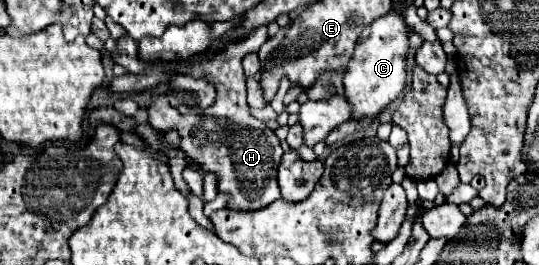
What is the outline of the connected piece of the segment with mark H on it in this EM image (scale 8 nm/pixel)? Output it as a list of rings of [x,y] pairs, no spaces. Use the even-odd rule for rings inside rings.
[[[261,25],[243,39],[217,37],[209,51],[193,55],[185,61],[169,61],[169,67],[173,65],[175,71],[191,77],[203,77],[217,89],[217,101],[213,107],[205,109],[205,113],[179,115],[177,109],[169,105],[165,95],[157,95],[151,107],[147,107],[147,123],[157,131],[177,129],[181,135],[181,147],[185,155],[189,159],[195,159],[203,167],[203,171],[217,173],[219,191],[231,195],[229,209],[237,211],[261,209],[281,197],[277,187],[277,165],[281,161],[283,149],[279,145],[277,135],[271,129],[267,129],[265,123],[253,119],[253,115],[249,113],[247,83],[241,67],[241,59],[247,53],[257,53],[259,47],[267,41],[267,37],[267,27]],[[235,125],[241,125],[241,129],[233,129]]]

